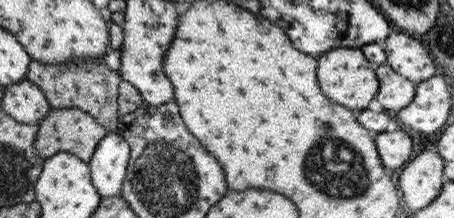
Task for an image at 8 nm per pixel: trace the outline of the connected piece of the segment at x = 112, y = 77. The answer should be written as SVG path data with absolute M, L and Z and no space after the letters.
M84 59L77 63L45 65L31 60L28 63L26 79L43 92L50 109L79 108L90 114L100 126L103 126L106 133L118 132L120 114L117 112L116 95L121 78L119 73L109 69L104 62Z

